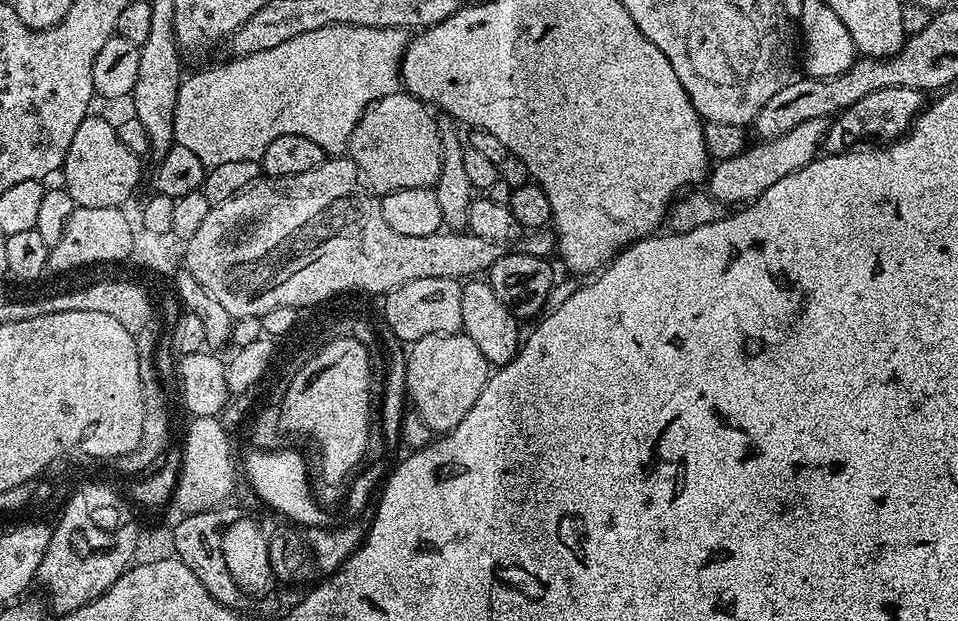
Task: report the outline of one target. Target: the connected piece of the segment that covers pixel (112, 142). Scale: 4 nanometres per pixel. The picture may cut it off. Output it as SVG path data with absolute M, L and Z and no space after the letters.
M89 114L84 117L78 130L74 130L74 142L70 142L70 150L66 150L62 186L68 191L70 198L74 198L77 208L120 208L131 198L132 191L140 184L140 164L142 164L141 157L126 150L122 138L118 138L116 124L113 121Z

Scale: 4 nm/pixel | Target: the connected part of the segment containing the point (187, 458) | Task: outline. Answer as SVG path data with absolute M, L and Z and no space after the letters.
M193 417L182 439L179 480L176 483L177 501L186 502L187 509L207 511L219 507L234 488L234 462L227 428L217 417Z

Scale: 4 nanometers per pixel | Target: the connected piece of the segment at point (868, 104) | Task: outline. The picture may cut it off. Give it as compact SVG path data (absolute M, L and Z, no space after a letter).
M890 86L882 90L874 90L874 94L866 94L866 98L858 98L854 106L839 113L829 123L828 133L824 136L823 151L828 154L851 152L861 140L861 145L868 146L873 142L891 142L904 136L912 123L916 121L926 104L925 93L914 90L910 86Z

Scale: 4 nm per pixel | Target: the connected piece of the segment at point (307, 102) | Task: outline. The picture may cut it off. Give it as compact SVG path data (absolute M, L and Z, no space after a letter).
M331 24L310 30L310 34L298 34L298 38L270 50L237 56L229 59L229 64L196 72L189 80L180 81L174 114L175 143L187 146L208 168L222 166L222 162L263 161L266 146L282 134L305 136L310 142L318 142L327 155L343 155L365 109L378 98L401 89L400 66L409 39L409 31L403 28Z

